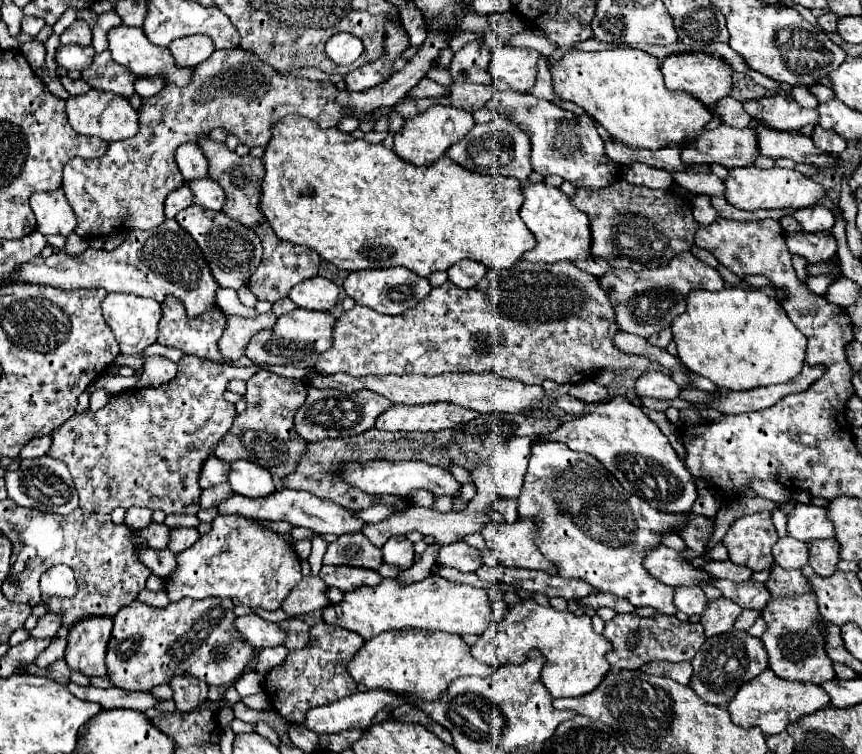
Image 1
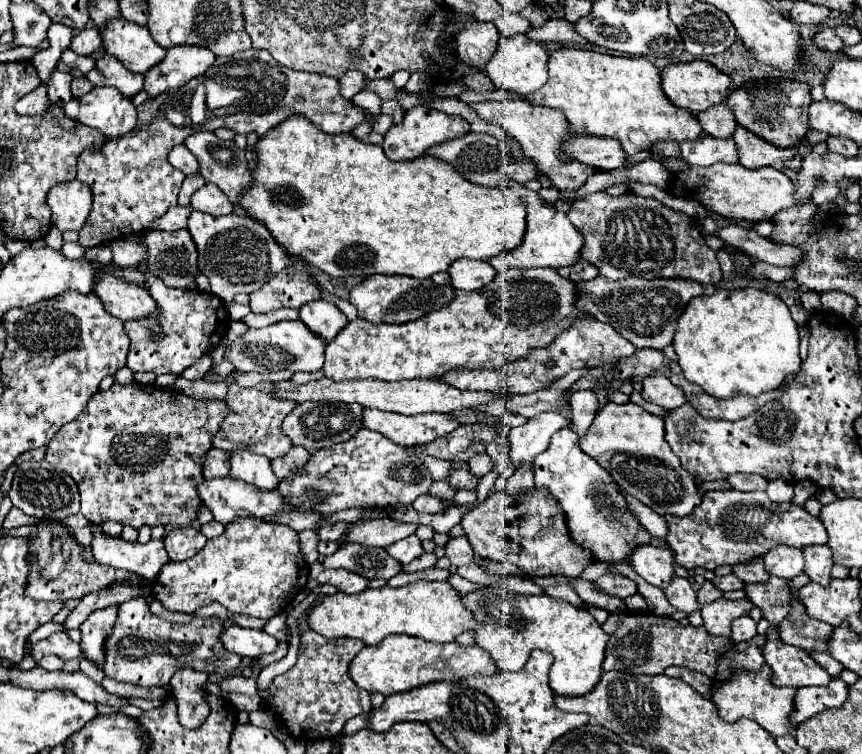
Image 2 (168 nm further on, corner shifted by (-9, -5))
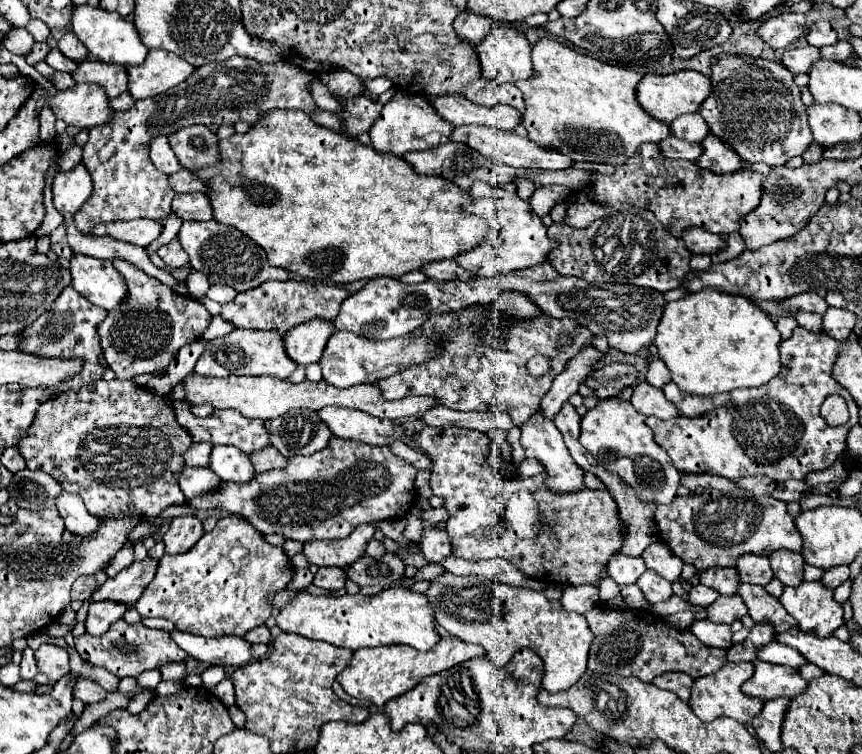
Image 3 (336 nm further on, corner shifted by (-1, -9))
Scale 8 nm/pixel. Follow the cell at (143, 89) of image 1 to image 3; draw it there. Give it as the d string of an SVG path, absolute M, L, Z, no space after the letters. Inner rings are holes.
M149 50L141 66L127 68L129 92L135 100L151 98L181 84L193 72L195 66L185 62L183 58L165 50Z

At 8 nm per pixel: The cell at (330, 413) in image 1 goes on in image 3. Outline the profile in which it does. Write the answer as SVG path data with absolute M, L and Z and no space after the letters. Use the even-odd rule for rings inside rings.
M303 408L289 410L275 420L267 420L265 428L271 432L271 446L287 458L323 450L333 438L331 430L323 426L319 414Z

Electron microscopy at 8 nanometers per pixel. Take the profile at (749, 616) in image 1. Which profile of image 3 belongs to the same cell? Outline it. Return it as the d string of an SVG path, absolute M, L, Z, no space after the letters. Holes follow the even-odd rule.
M697 620L689 628L703 644L713 648L731 648L733 644L733 630L727 624L713 624L709 620Z

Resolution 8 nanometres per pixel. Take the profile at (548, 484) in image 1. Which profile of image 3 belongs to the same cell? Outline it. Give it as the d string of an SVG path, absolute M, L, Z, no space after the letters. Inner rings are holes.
M539 412L521 426L521 444L525 448L525 456L527 458L535 458L545 470L543 470L543 476L545 476L545 486L551 490L551 492L577 492L577 490L583 490L585 488L585 470L575 464L575 460L571 458L569 450L565 448L563 444L563 438L559 434L559 430L555 428L553 422L545 420Z

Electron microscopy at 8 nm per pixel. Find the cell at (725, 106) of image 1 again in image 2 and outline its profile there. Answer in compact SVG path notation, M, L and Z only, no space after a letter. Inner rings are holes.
M725 104L711 106L709 110L703 110L697 114L697 120L705 134L713 138L729 138L731 130L735 130L735 118L731 116L731 110L727 110Z

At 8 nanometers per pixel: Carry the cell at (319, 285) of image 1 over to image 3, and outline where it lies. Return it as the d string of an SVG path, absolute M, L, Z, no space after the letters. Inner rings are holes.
M311 318L311 322L303 322L303 326L293 326L287 332L285 350L299 366L319 362L327 338L333 332L333 322L323 322L323 318Z

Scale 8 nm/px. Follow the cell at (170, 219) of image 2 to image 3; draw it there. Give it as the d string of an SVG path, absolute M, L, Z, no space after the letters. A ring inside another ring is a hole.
M129 220L129 222L109 222L103 226L95 226L93 234L95 236L113 236L117 240L125 240L137 246L149 246L153 240L157 240L163 232L163 226L159 226L157 220Z

